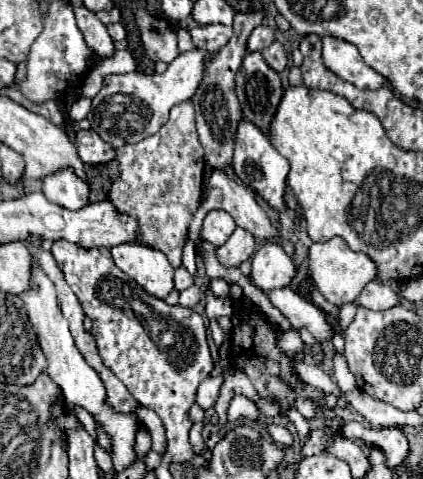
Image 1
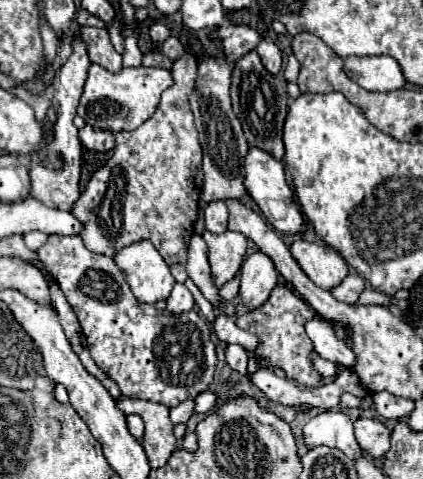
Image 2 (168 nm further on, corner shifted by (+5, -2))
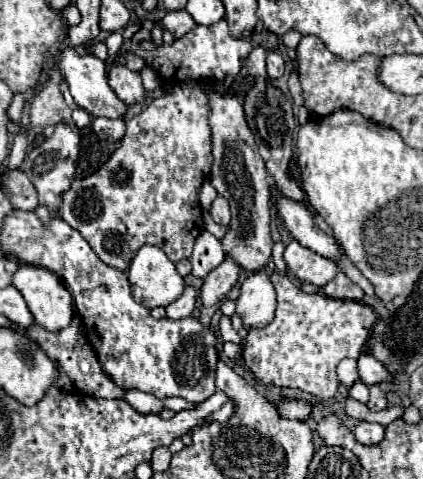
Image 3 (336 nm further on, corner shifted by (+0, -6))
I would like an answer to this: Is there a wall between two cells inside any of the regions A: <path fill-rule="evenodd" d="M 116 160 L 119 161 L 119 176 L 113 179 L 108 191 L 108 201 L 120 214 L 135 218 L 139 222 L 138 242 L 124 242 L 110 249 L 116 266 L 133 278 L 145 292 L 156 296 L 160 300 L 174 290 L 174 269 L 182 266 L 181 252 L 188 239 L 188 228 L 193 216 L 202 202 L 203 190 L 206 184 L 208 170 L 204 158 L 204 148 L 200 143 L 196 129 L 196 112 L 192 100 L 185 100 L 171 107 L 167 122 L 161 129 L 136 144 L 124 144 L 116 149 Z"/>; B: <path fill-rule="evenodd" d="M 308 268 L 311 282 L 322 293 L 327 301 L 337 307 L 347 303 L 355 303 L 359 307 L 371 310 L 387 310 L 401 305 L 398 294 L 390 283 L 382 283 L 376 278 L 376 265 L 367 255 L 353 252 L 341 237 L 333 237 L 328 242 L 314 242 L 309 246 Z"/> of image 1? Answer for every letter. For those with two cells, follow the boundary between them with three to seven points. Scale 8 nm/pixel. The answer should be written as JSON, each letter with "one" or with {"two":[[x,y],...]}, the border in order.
{"A":{"two":[[140,243],[143,242],[156,247],[166,257],[173,269]]},"B":{"two":[[375,276],[359,291],[354,299],[355,302]]}}

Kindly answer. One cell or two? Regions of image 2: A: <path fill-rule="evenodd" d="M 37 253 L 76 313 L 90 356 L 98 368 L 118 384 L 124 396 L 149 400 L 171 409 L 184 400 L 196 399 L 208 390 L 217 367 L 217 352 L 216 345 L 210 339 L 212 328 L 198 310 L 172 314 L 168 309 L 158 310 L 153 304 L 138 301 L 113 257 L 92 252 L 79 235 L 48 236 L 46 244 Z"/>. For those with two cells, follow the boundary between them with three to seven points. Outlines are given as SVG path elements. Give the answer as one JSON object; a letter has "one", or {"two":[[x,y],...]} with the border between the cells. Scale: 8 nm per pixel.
{"A":"one"}

